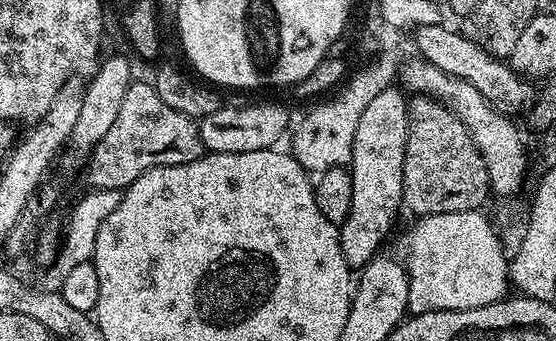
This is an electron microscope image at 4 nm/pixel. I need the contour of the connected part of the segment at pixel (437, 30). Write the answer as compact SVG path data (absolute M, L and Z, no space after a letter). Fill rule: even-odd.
M441 22L429 23L415 30L414 43L418 46L417 54L427 59L438 69L444 69L446 73L452 73L480 89L484 97L503 115L511 117L525 112L526 108L534 101L536 87L533 87L529 78L523 77L512 70L509 62L503 61L499 56L490 55L483 47L475 43L465 34L457 35L454 31L442 27Z

